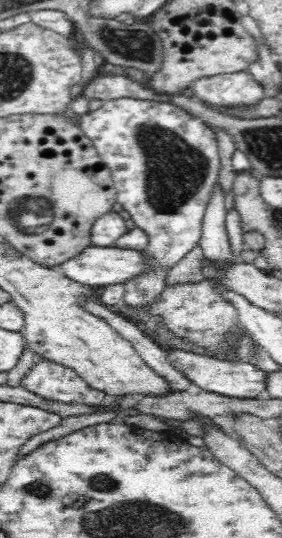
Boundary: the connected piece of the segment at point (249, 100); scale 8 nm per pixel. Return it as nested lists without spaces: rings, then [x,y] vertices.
[[[247,70],[197,78],[189,84],[194,94],[211,108],[251,105],[266,97],[259,82]]]

